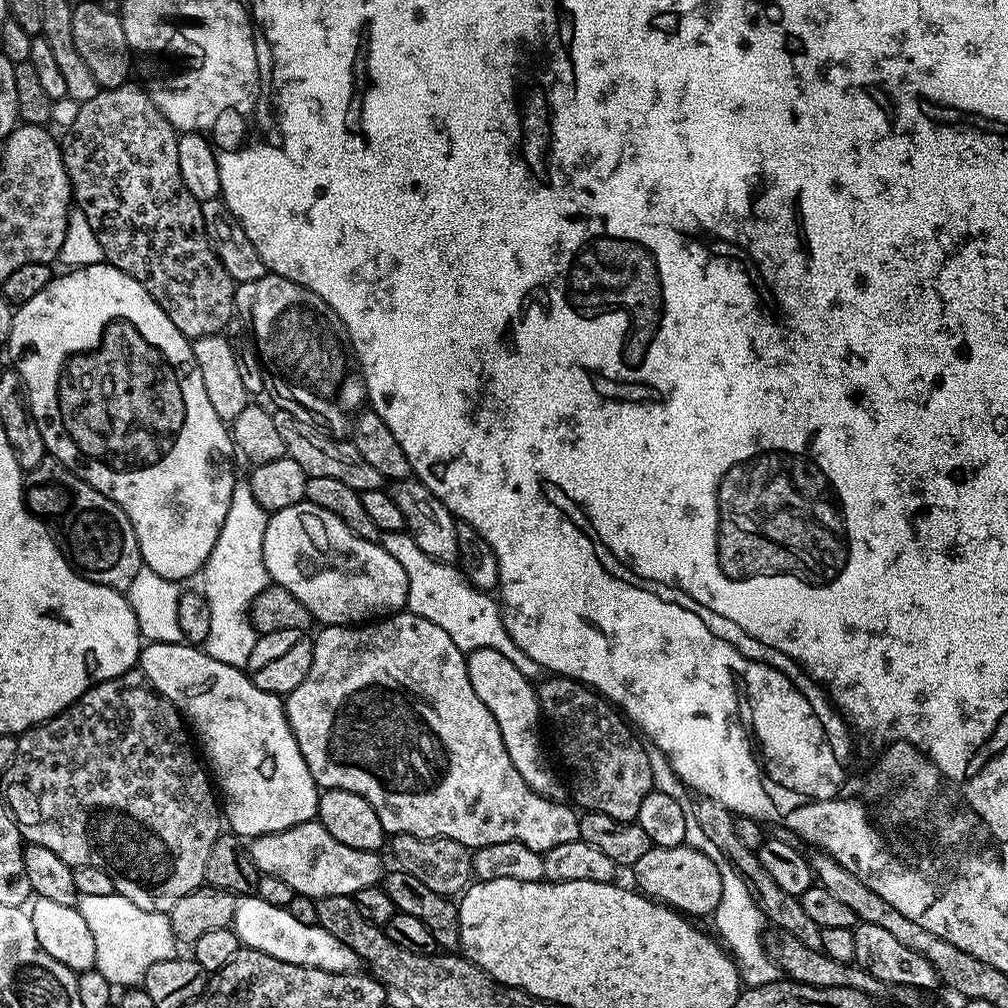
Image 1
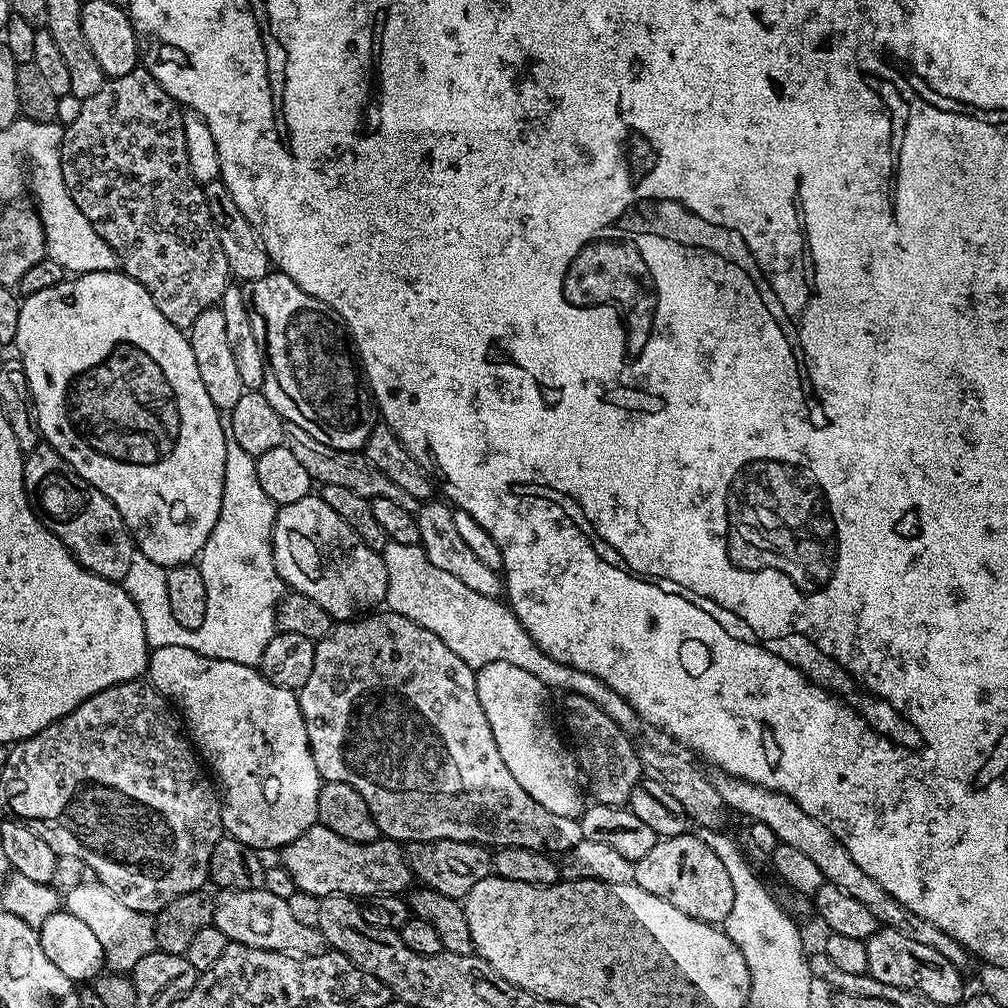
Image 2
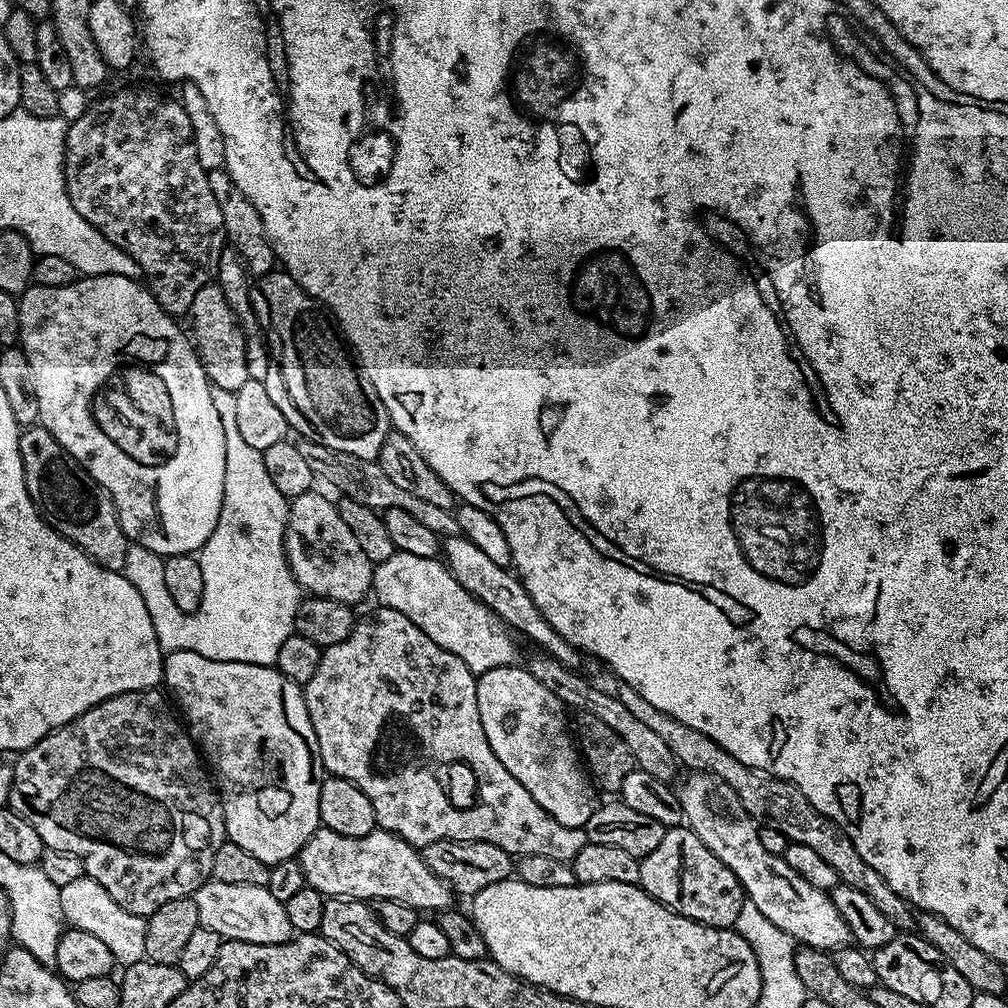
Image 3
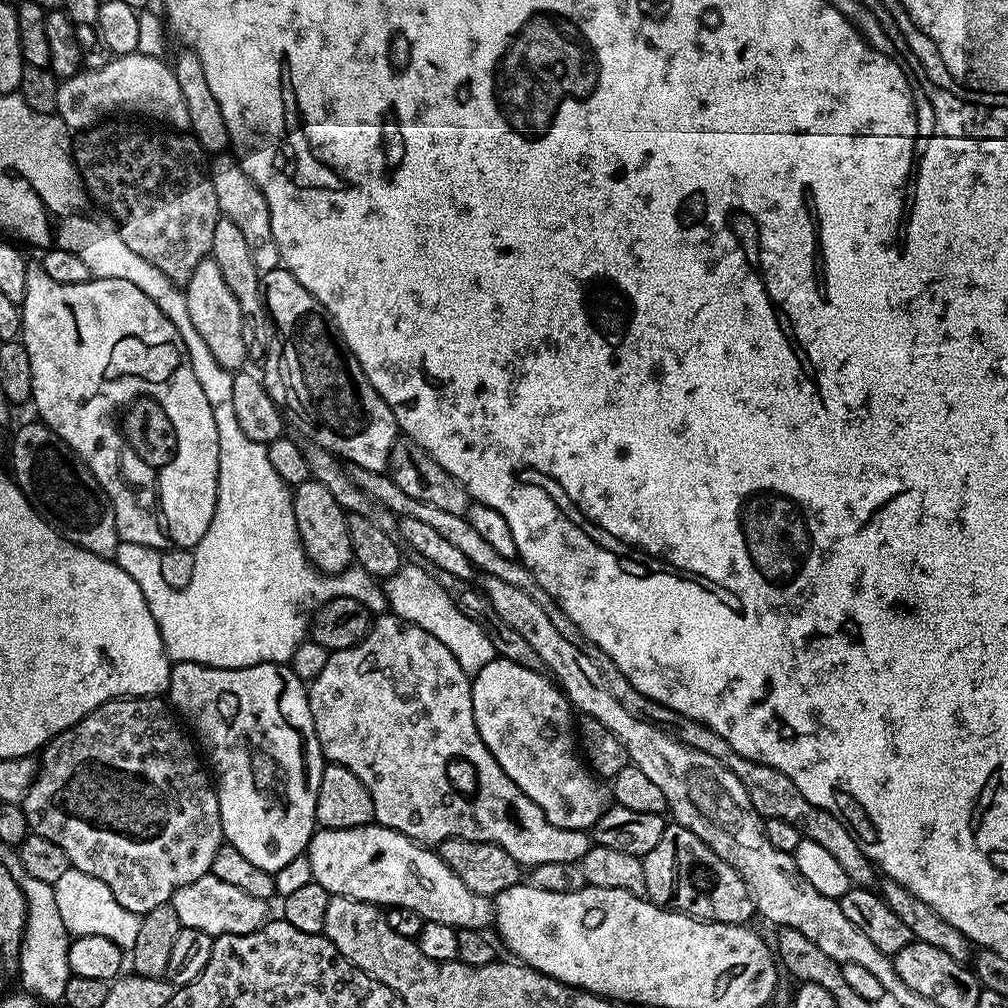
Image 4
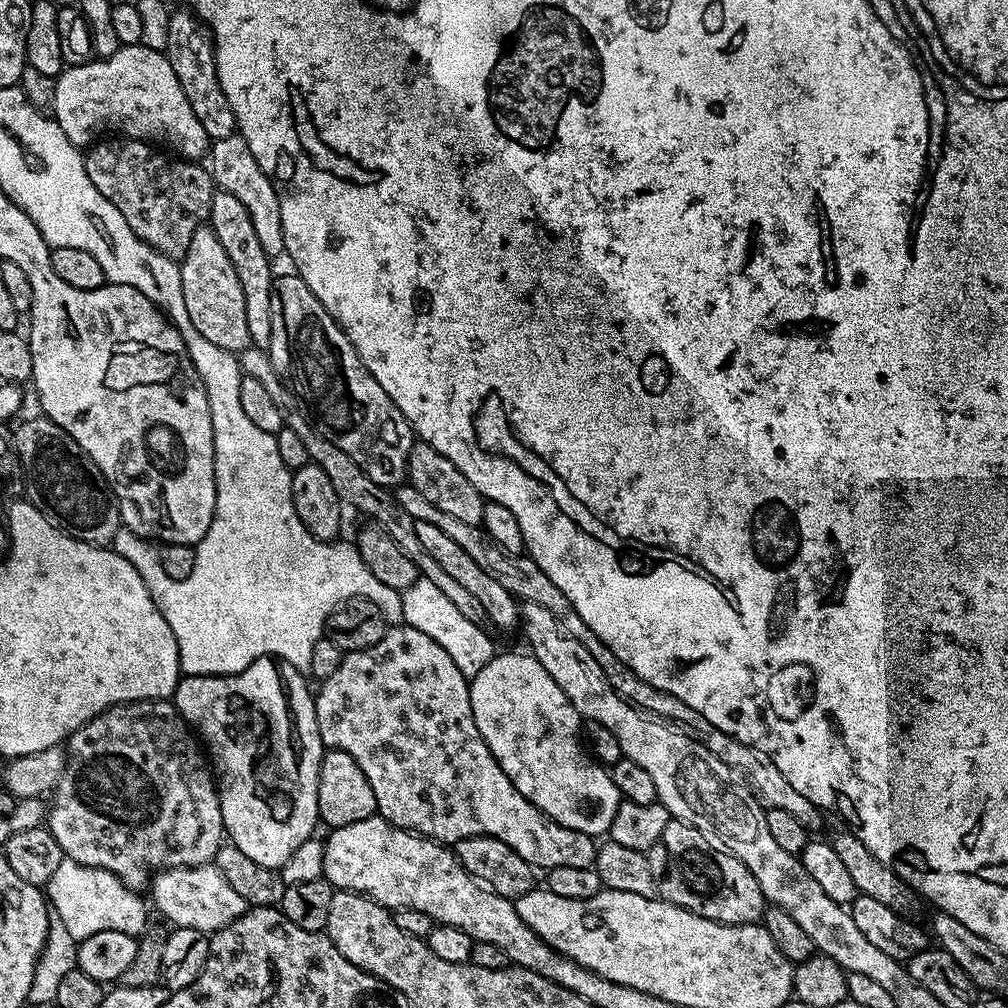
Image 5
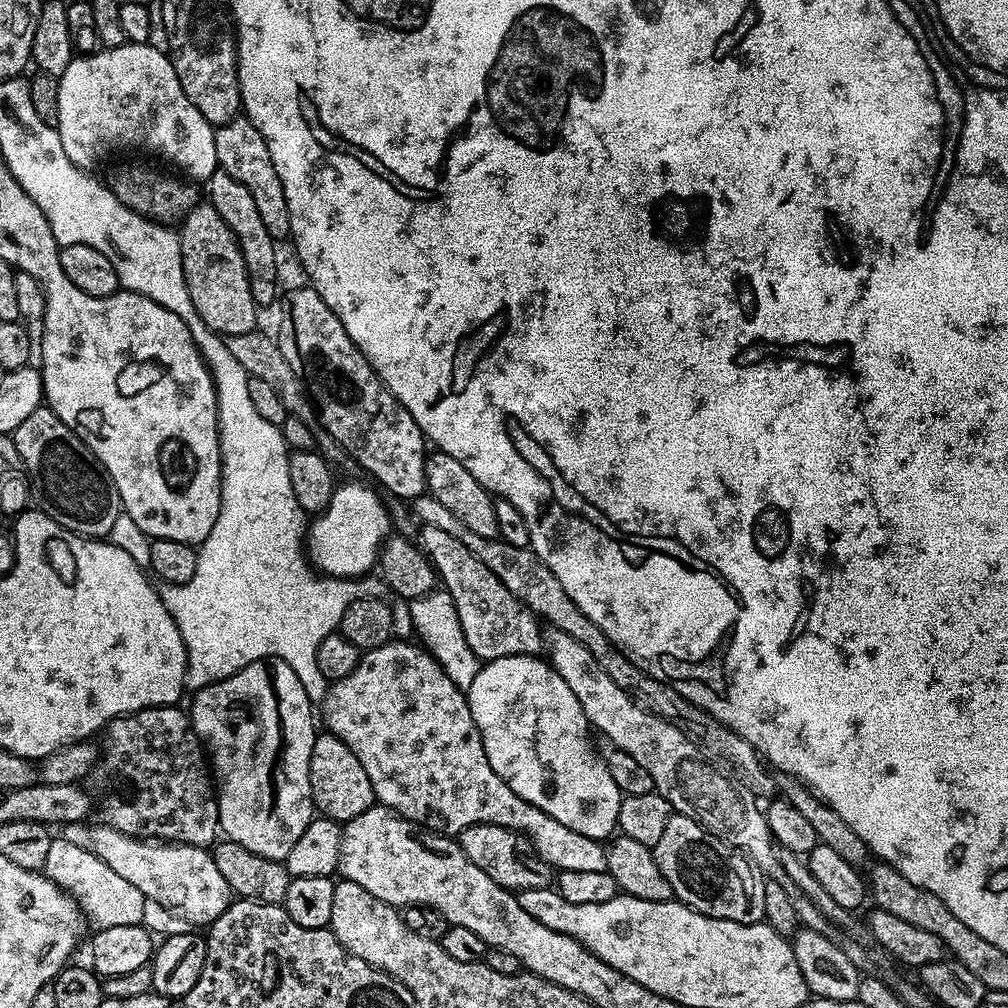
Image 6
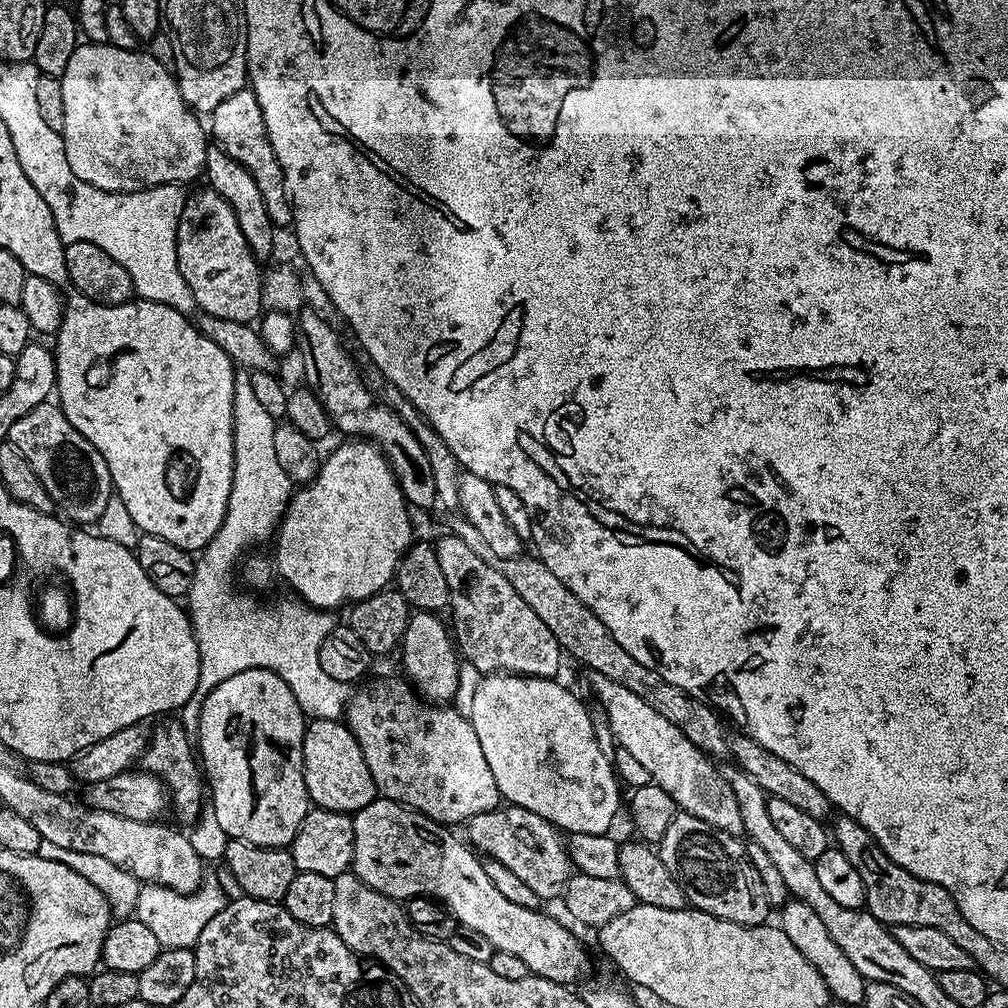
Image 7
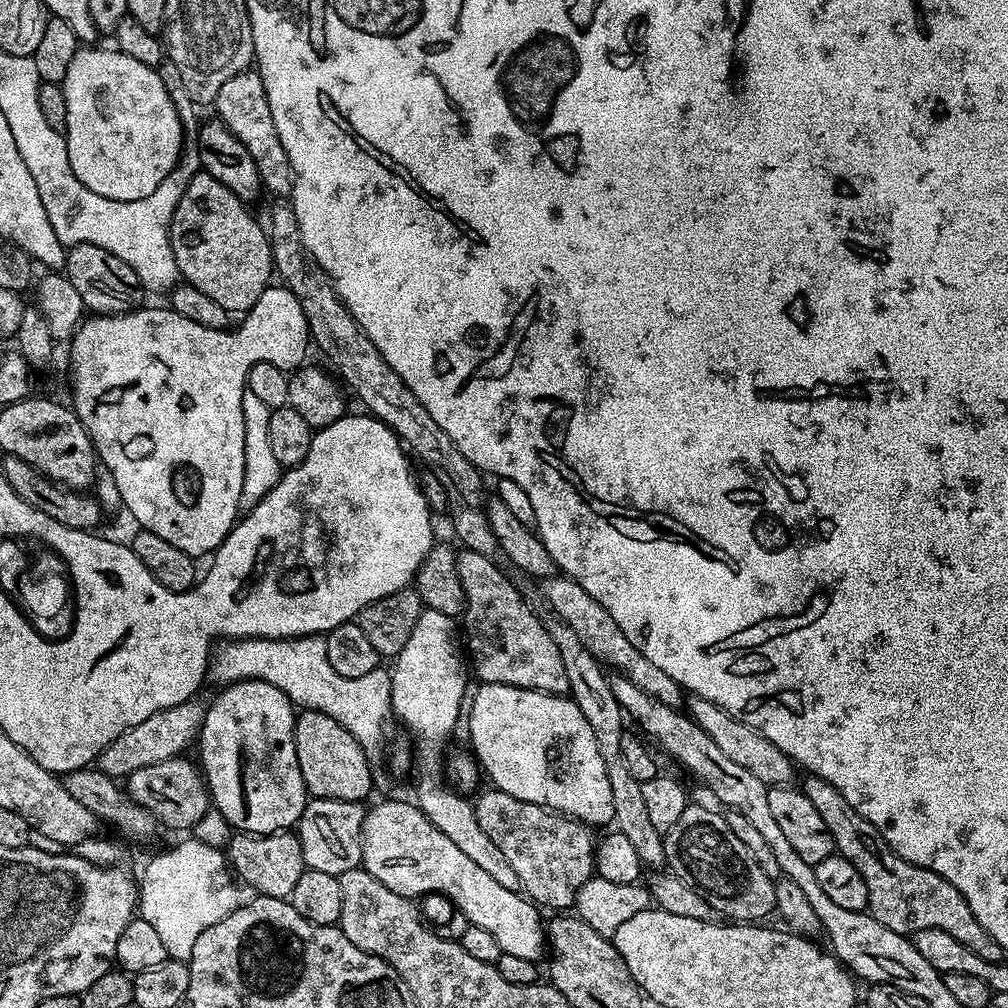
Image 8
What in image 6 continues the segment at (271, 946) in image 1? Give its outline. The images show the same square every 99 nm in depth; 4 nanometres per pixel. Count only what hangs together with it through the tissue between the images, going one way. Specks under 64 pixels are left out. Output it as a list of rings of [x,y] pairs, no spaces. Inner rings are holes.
[[[103,822],[95,823],[63,825],[62,838],[102,858],[102,862],[106,862],[106,866],[110,866],[114,874],[119,874],[122,878],[126,878],[126,882],[138,886],[145,900],[158,902],[158,906],[175,914],[179,919],[181,916],[182,919],[201,926],[211,924],[232,903],[234,894],[230,886],[226,886],[226,878],[222,878],[218,866],[214,866],[214,858],[208,848],[171,842],[153,842],[148,838],[127,836],[125,832],[114,830]]]

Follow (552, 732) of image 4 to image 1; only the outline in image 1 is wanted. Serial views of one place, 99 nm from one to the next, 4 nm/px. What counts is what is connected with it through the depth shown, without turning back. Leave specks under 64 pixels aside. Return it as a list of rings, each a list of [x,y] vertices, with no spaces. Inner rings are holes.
[[[474,650],[467,653],[470,686],[474,686],[474,694],[486,702],[486,710],[494,714],[494,722],[498,722],[498,730],[502,730],[502,742],[506,742],[506,754],[510,754],[510,762],[514,762],[514,770],[522,774],[526,786],[530,786],[538,794],[547,796],[549,800],[563,801],[566,788],[560,785],[554,769],[548,765],[548,756],[544,753],[544,740],[540,737],[542,713],[540,700],[536,696],[537,685],[528,680],[510,662],[510,658],[502,658],[498,650]]]

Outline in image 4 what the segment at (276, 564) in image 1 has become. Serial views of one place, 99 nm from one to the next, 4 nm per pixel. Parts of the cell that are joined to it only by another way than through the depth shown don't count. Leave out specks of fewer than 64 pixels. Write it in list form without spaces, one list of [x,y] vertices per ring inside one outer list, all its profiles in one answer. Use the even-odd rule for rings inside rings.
[[[314,479],[295,485],[292,494],[294,518],[298,522],[298,534],[304,543],[308,560],[319,572],[335,574],[343,572],[353,563],[350,546],[350,530],[346,511],[334,500],[330,490]]]

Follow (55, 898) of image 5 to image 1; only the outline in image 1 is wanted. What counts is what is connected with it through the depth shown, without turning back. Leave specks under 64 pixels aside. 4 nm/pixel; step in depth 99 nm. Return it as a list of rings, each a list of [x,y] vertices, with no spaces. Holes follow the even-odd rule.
[[[115,892],[97,896],[80,896],[78,907],[82,918],[86,918],[86,926],[90,926],[90,935],[94,937],[94,954],[96,955],[95,971],[102,974],[114,986],[129,989],[144,983],[146,970],[158,962],[177,959],[178,941],[170,926],[170,918],[166,912],[151,912],[142,910],[142,906],[134,906],[130,898],[117,896]]]

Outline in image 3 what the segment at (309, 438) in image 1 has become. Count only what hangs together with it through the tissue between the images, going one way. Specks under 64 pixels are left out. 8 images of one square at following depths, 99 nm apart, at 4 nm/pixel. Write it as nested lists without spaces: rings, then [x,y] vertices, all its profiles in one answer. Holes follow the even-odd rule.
[[[301,439],[299,445],[302,450],[302,458],[306,458],[306,462],[310,462],[313,473],[317,477],[325,476],[338,491],[344,492],[340,494],[343,494],[347,499],[362,502],[362,506],[370,506],[377,510],[386,508],[406,510],[413,518],[418,518],[418,522],[422,522],[428,529],[434,530],[434,534],[441,538],[454,536],[460,532],[455,515],[449,509],[433,506],[430,502],[417,498],[415,494],[401,490],[386,475],[386,470],[382,470],[382,466],[376,460],[358,458],[354,454],[346,454],[345,452],[335,452],[326,447],[325,444],[314,440]]]

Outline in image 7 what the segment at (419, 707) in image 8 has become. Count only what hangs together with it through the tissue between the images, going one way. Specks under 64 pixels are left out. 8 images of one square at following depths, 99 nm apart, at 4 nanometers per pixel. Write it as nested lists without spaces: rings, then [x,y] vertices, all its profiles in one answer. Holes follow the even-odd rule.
[[[413,611],[408,618],[406,626],[406,634],[402,641],[402,652],[404,648],[404,672],[413,688],[420,693],[423,699],[429,702],[448,702],[455,697],[458,690],[458,670],[462,663],[461,657],[458,655],[458,649],[454,643],[453,633],[450,631],[449,625],[440,621],[441,617],[434,612]]]

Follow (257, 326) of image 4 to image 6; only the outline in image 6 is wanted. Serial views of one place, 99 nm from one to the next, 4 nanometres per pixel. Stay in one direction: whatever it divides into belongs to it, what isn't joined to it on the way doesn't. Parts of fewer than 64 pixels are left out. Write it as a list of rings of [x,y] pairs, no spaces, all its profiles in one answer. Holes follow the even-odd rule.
[[[218,170],[206,181],[206,200],[214,206],[214,210],[218,210],[218,214],[222,214],[222,222],[230,226],[242,250],[242,262],[246,266],[246,278],[250,280],[250,294],[254,294],[254,302],[257,306],[274,303],[276,283],[280,280],[280,264],[276,261],[278,244],[273,240],[270,230],[266,230],[265,224],[262,223],[258,205],[254,203],[250,190],[246,190],[246,186],[242,186],[242,182],[237,179],[230,178],[230,174]]]

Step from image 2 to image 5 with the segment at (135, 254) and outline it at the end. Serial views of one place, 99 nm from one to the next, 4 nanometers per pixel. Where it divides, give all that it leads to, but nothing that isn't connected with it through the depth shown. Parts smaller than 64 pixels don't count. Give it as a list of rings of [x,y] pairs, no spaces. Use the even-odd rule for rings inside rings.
[[[104,138],[84,152],[84,165],[90,182],[118,206],[138,239],[172,260],[183,260],[194,230],[201,228],[210,214],[214,185],[203,163],[173,158],[147,140]]]

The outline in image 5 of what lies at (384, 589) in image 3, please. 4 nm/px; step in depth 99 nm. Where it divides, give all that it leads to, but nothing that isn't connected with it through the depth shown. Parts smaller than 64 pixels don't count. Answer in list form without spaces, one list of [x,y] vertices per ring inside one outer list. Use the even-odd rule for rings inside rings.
[[[423,578],[418,579],[414,586],[407,588],[400,597],[404,623],[414,626],[414,630],[422,630],[422,634],[428,635],[429,638],[434,638],[434,642],[438,642],[438,646],[442,646],[442,650],[450,654],[454,666],[458,666],[464,676],[476,676],[478,670],[482,670],[482,666],[489,664],[492,657],[497,655],[498,648],[492,645],[491,638],[483,632],[485,629],[470,622],[434,583]]]

